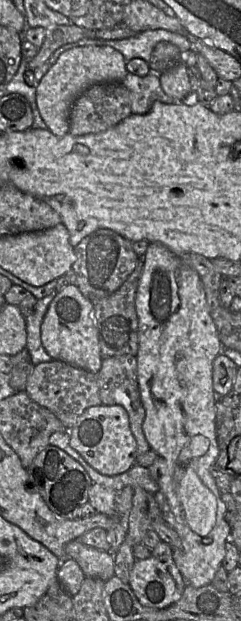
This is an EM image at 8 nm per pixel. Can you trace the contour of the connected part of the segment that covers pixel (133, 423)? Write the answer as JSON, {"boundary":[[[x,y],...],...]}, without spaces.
{"boundary":[[[137,355],[103,359],[96,374],[103,405],[120,405],[129,415],[131,432],[137,442],[137,457],[151,449],[143,432],[146,410],[141,401],[137,380]]]}

